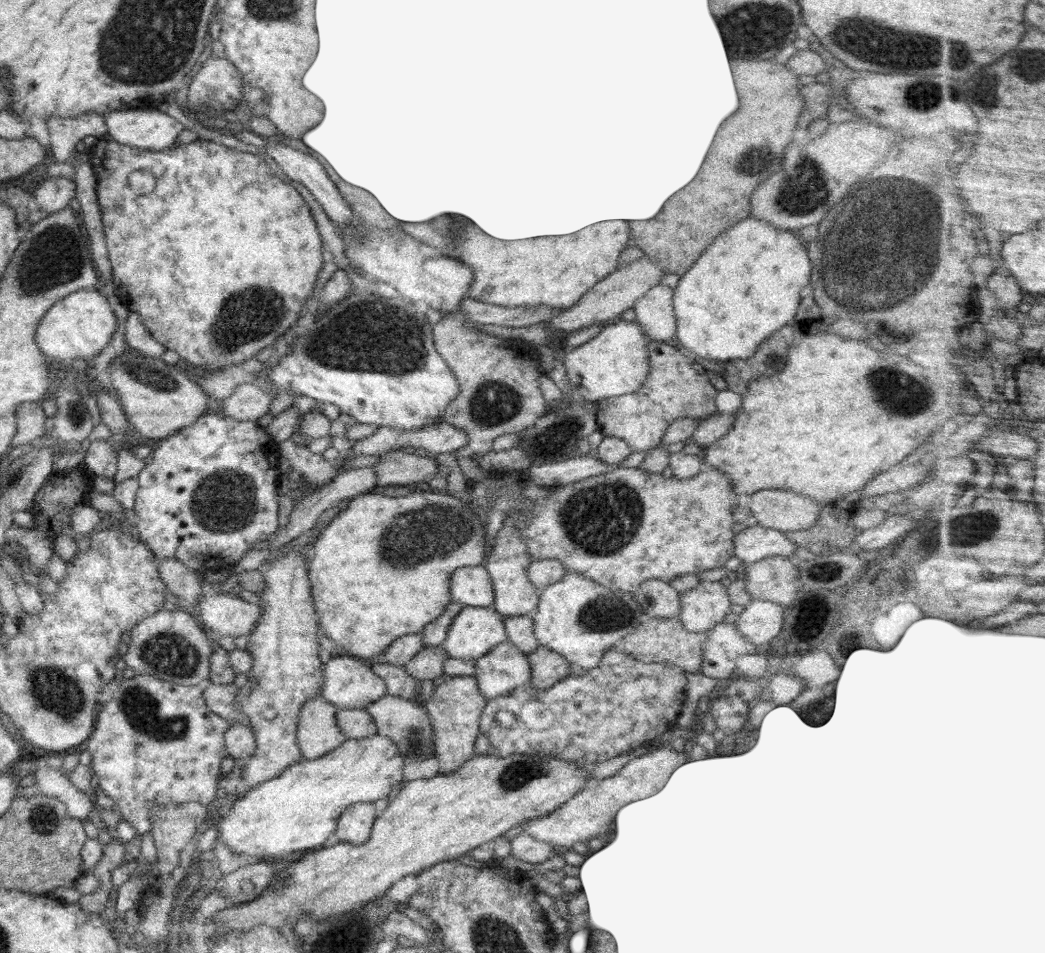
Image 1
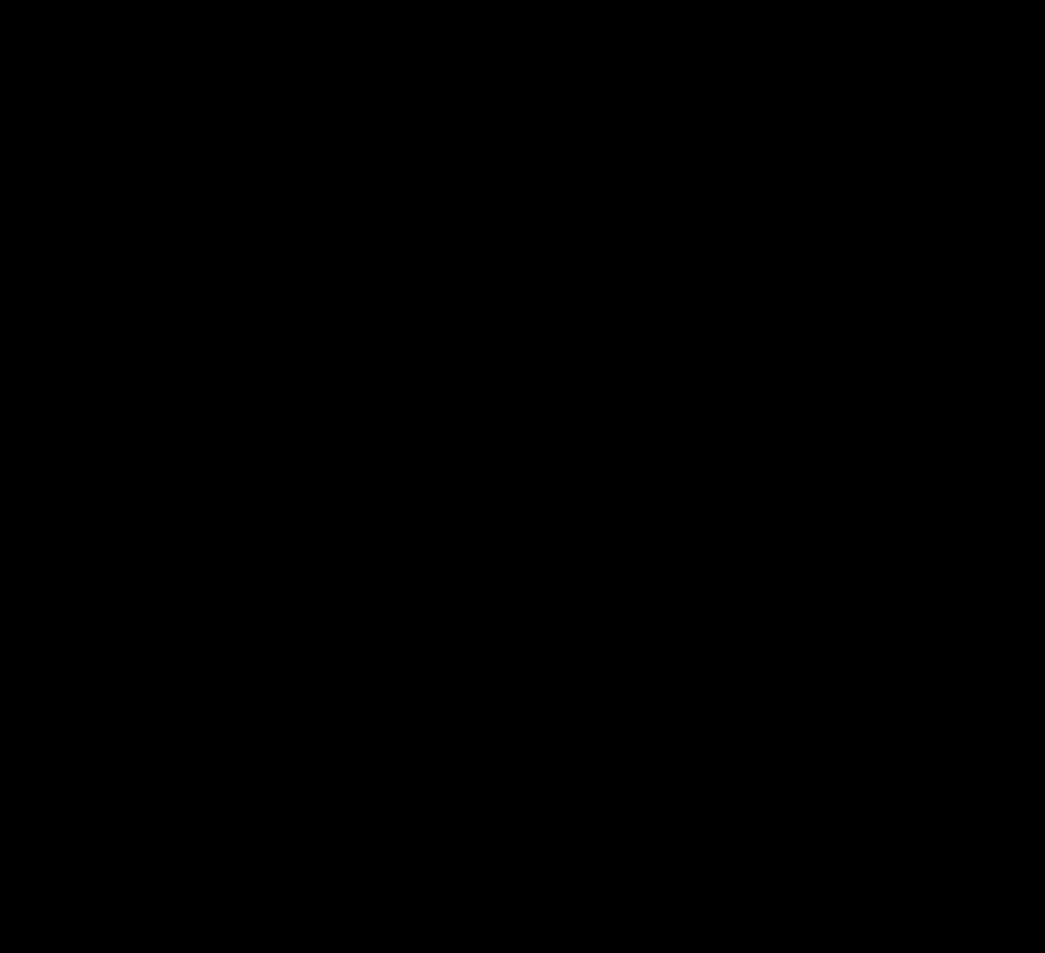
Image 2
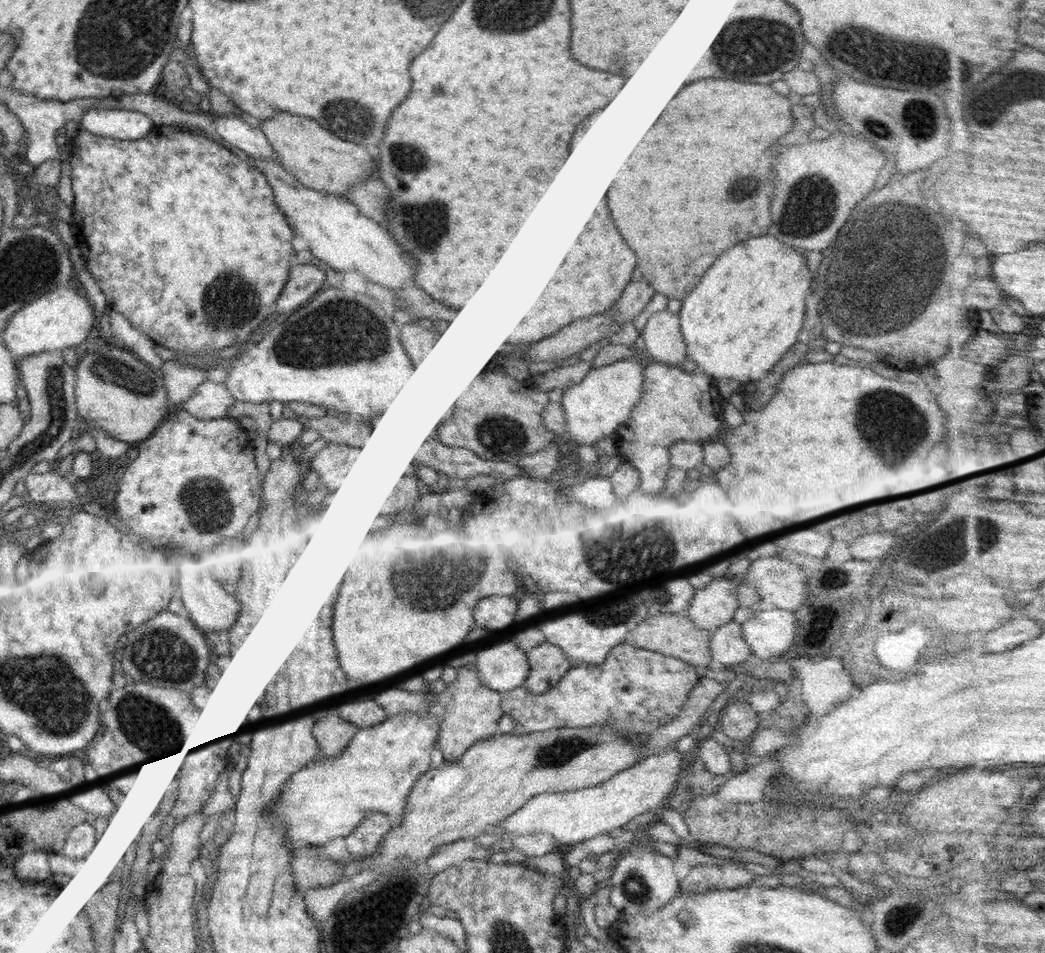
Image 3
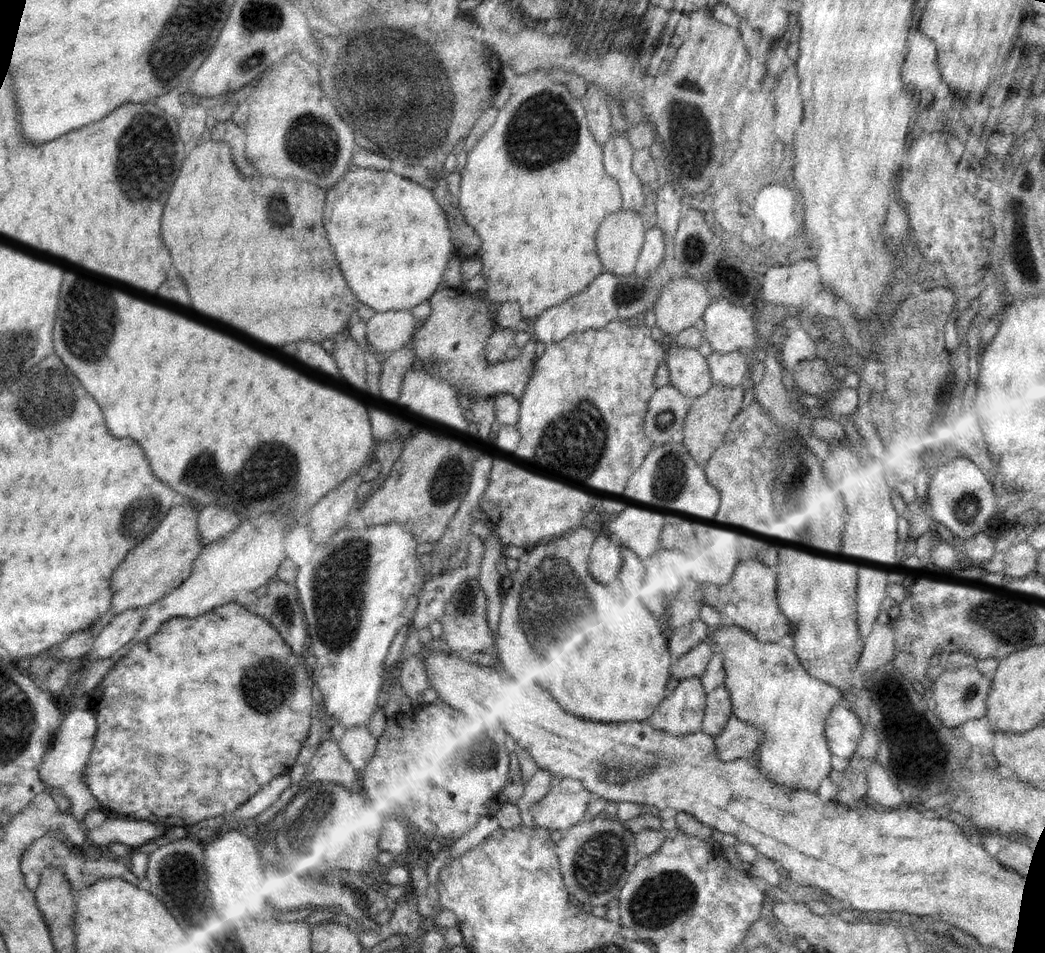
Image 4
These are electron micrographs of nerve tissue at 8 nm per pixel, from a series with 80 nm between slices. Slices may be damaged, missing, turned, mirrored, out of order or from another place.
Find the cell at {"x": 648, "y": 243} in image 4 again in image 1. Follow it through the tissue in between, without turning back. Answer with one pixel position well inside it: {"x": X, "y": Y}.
{"x": 754, "y": 544}

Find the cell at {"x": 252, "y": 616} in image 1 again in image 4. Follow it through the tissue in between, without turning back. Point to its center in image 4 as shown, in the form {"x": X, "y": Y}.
{"x": 563, "y": 806}

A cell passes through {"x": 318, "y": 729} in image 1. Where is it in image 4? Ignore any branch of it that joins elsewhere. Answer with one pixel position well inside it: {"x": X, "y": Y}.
{"x": 740, "y": 739}

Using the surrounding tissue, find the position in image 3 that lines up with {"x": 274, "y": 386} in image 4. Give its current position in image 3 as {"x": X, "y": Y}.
{"x": 494, "y": 207}

